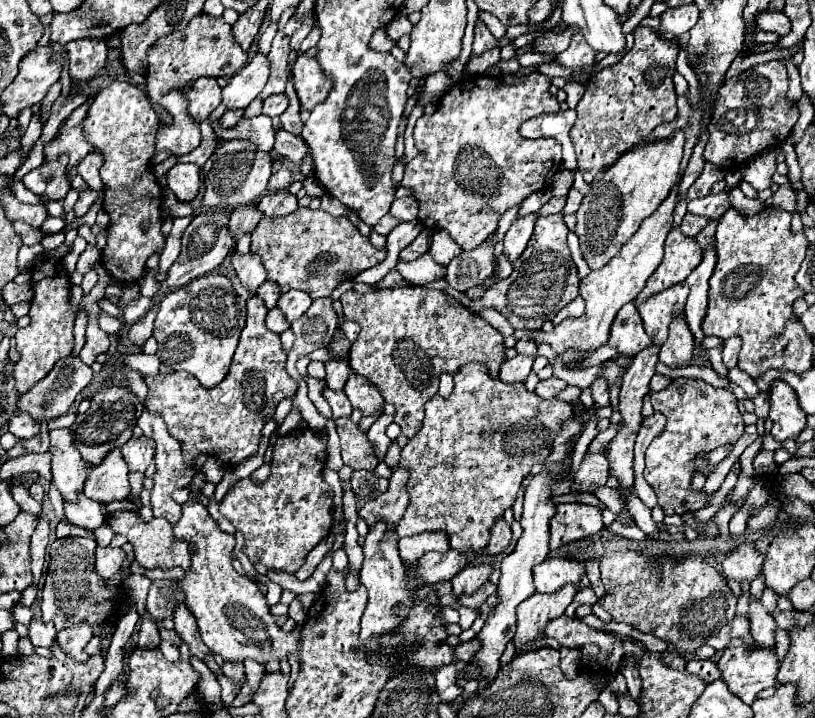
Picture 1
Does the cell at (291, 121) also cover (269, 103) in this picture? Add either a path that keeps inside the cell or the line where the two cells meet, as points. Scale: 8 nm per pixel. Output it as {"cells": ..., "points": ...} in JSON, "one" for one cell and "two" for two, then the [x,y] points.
{"cells":"two","points":[[280,117],[289,106],[289,98],[285,93]]}

